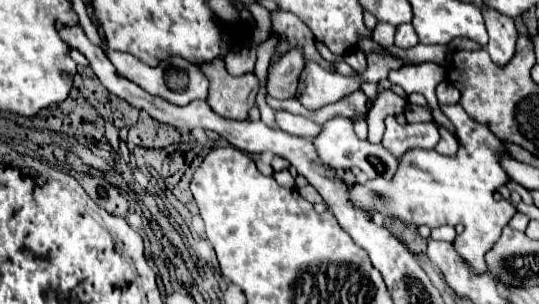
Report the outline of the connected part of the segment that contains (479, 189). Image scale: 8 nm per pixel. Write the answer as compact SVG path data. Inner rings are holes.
M458 103L440 107L446 117L450 117L460 137L462 147L458 155L442 157L434 149L408 149L398 157L398 169L390 181L376 177L368 179L366 183L348 185L348 201L356 205L356 209L370 213L372 219L380 213L382 217L400 219L402 223L410 225L464 225L464 231L456 237L454 247L472 265L474 273L484 273L486 251L494 245L494 241L498 241L500 231L516 213L512 203L506 199L496 201L492 197L508 179L498 163L498 153L504 151L504 145L498 137L488 133L488 127L472 121ZM486 149L490 149L492 157L496 159L486 159Z

